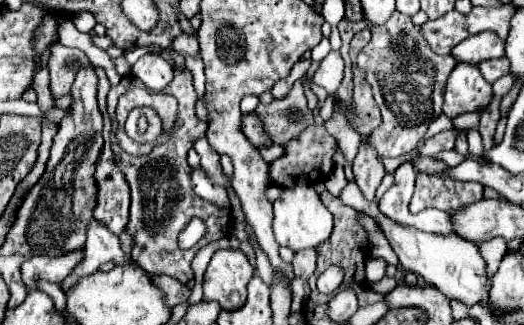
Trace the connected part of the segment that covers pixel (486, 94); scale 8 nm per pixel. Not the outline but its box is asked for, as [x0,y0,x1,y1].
[444,63,492,119]

